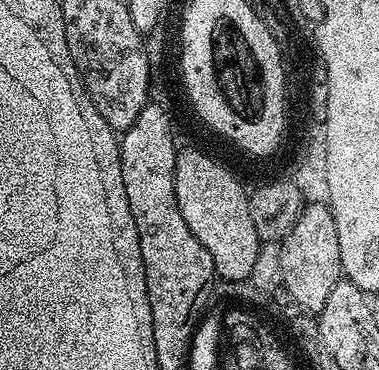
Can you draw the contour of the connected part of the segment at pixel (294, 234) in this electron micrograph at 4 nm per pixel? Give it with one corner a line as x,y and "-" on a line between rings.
306,203
301,209
295,226
291,226
285,239
280,241
280,283
306,312
319,314
327,302
331,290
343,279
339,258
339,230
335,230
335,218
328,203

